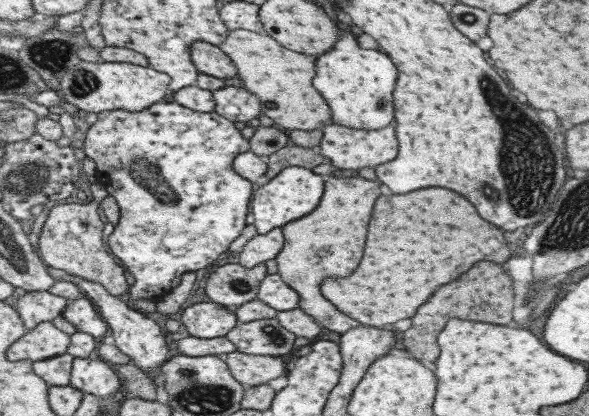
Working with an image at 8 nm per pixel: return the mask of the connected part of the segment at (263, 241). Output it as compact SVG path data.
M281 227L271 229L265 234L256 234L243 245L243 249L238 253L238 263L243 267L251 268L277 257L281 248L283 248Z

